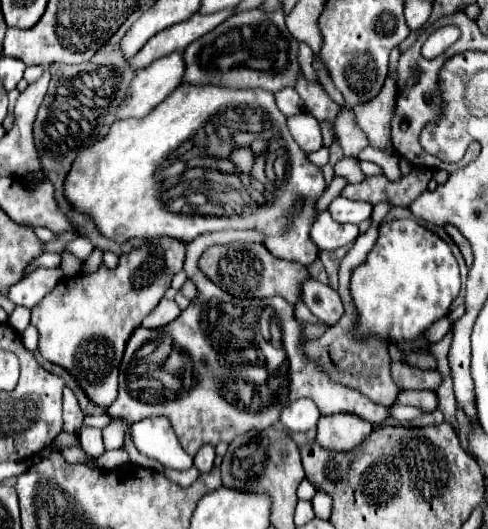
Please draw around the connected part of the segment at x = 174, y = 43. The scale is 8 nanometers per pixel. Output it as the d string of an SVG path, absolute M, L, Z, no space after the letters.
M232 9L218 11L218 13L212 13L212 15L192 15L188 21L164 29L162 33L152 37L152 41L148 41L144 45L144 49L140 49L128 61L128 65L132 65L132 69L138 71L138 69L148 67L156 59L166 57L168 53L184 51L192 41L200 39L202 35L206 35L208 31L218 27L230 13L232 13Z

